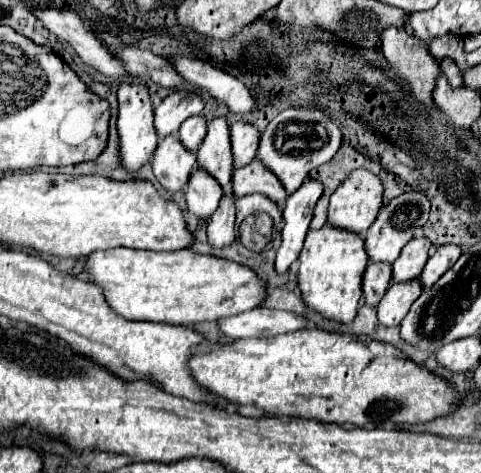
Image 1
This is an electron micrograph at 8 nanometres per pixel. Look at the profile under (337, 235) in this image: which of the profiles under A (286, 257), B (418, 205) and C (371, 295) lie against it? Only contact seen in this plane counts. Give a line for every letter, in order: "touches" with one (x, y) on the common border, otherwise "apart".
A: touches (303, 244)
B: touches (365, 248)
C: touches (362, 282)

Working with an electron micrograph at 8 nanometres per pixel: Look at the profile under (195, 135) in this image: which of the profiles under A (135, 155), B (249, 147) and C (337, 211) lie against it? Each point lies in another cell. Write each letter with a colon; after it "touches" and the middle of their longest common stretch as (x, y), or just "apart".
A: apart
B: apart
C: apart

